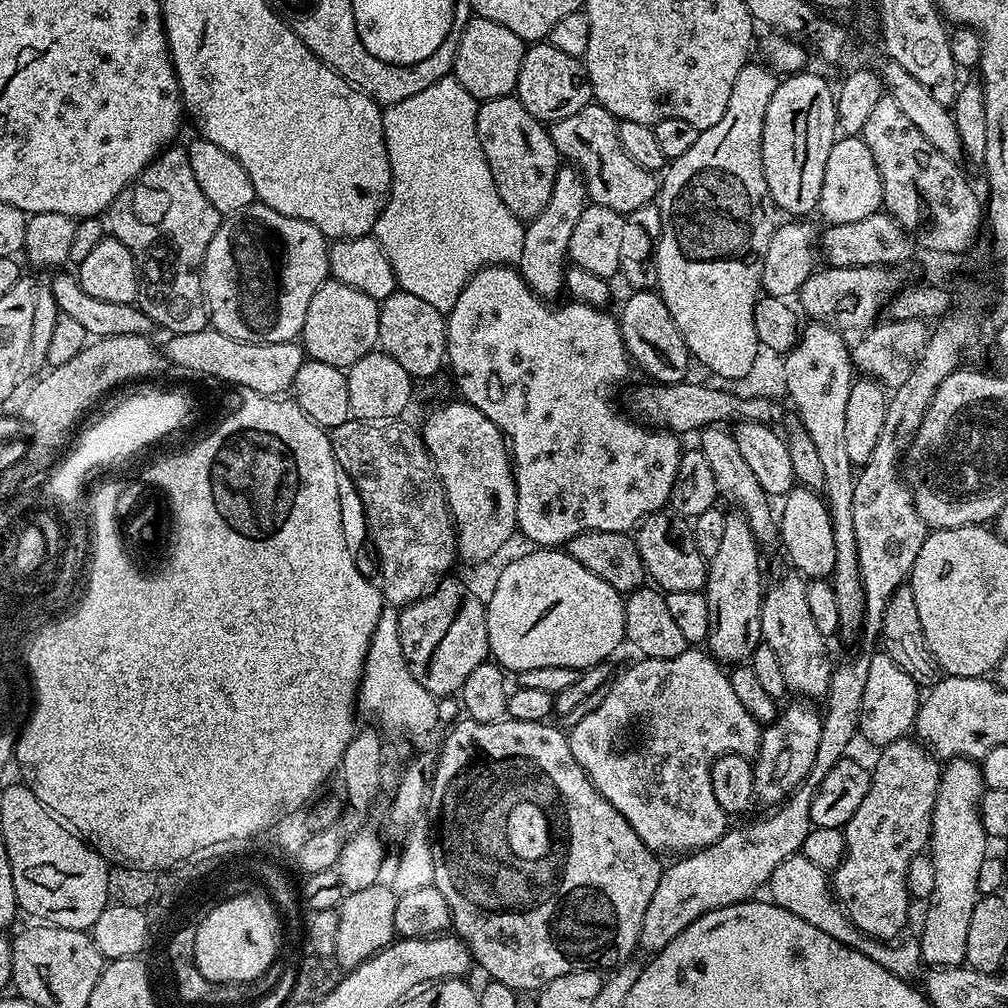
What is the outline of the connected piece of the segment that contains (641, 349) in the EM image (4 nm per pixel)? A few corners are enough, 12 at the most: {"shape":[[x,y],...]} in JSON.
{"shape":[[656,290],[618,312],[631,363],[657,384],[689,379],[690,353]]}

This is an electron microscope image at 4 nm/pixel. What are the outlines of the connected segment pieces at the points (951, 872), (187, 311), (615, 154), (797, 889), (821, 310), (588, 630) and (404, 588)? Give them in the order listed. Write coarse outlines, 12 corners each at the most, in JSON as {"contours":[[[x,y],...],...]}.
{"contours":[[[977,761],[943,765],[936,875],[918,933],[925,965],[966,961],[990,855]],[[169,146],[106,212],[165,333],[209,327],[221,214]],[[601,104],[555,121],[556,151],[591,203],[627,214],[657,199],[657,177],[618,142]],[[802,854],[770,881],[771,903],[876,956],[876,939],[836,903],[829,873]],[[824,266],[799,307],[841,333],[863,333],[902,287],[895,267]],[[567,551],[512,560],[487,597],[508,674],[605,663],[624,600]],[[404,418],[331,429],[389,605],[457,563],[424,437]]]}

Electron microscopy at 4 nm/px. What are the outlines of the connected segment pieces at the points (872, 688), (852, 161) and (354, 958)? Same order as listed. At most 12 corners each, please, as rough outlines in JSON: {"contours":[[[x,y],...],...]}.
{"contours":[[[869,655],[859,735],[875,746],[913,731],[921,699],[902,666]],[[860,136],[826,158],[819,215],[859,222],[881,211],[882,178]],[[377,882],[337,909],[334,956],[351,970],[395,939],[397,893]]]}

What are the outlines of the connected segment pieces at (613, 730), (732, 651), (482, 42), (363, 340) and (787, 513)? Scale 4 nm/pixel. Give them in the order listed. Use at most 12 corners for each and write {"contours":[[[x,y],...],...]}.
{"contours":[[[707,651],[637,661],[567,733],[650,851],[730,817],[712,763],[762,725]],[[732,510],[707,561],[717,661],[744,662],[762,642],[766,579],[758,541]],[[473,15],[452,72],[478,102],[513,95],[526,41]],[[329,278],[302,347],[346,370],[377,351],[379,303]],[[793,487],[778,540],[808,580],[831,577],[834,526],[819,492]]]}

